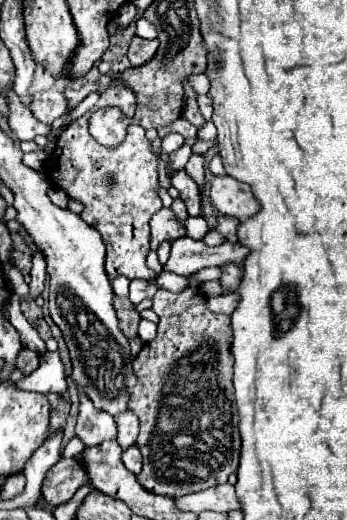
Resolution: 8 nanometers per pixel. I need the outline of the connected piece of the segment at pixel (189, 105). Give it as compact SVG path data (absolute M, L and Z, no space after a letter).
M185 78L183 84L185 84L185 96L183 96L183 112L181 112L181 118L185 118L185 120L191 122L197 130L201 130L203 124L205 124L205 118L201 116L199 106L197 106L197 92L195 92L193 86L189 84L189 78Z

